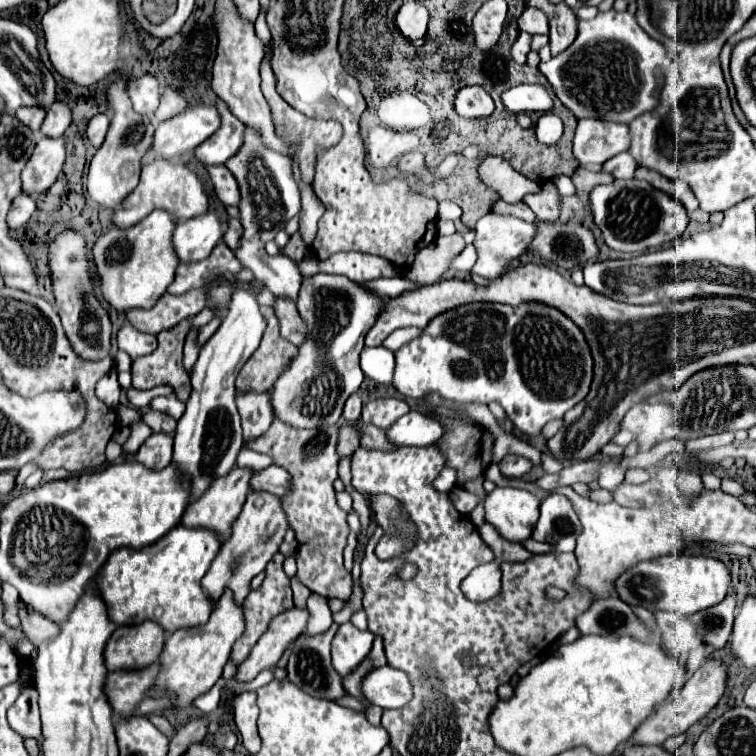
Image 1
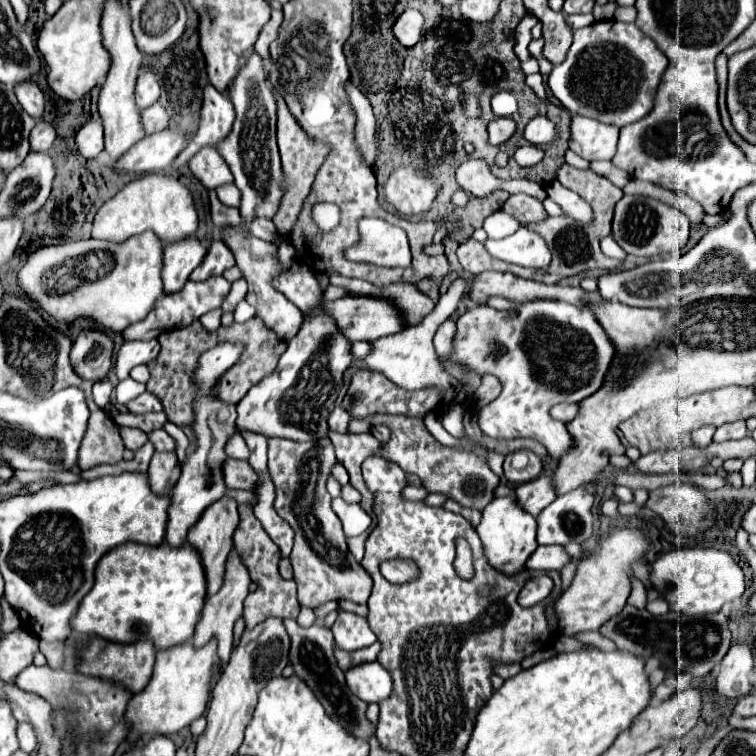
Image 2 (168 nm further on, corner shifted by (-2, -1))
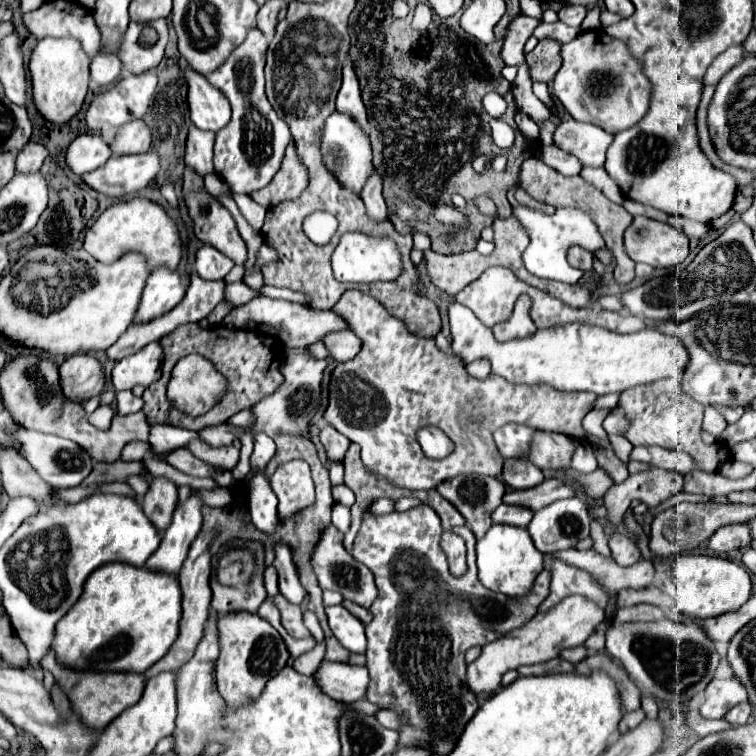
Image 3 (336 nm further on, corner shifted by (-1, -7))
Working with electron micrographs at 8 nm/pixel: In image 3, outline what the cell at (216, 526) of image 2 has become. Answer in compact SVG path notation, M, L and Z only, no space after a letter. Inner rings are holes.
M201 532L197 536L197 540L193 542L187 560L183 562L183 568L179 572L179 586L183 588L183 624L179 628L179 640L175 640L175 644L171 646L171 652L167 652L167 656L163 660L159 660L159 664L153 664L147 672L143 672L143 676L147 676L147 680L159 672L179 670L185 662L191 660L197 644L203 638L205 622L209 618L209 602L211 602L211 588L209 588L209 576L211 576L209 544L211 544L211 538L213 538L211 532Z

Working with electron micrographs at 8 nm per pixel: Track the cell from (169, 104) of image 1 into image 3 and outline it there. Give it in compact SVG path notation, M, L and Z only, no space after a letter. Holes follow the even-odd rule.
M143 120L129 122L121 126L111 142L111 150L115 156L125 154L143 154L151 146L151 130Z

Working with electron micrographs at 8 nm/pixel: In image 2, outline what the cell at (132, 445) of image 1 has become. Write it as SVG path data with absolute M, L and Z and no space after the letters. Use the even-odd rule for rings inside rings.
M154 430L154 432L150 432L150 434L148 434L148 440L154 444L154 448L156 448L158 452L164 452L164 450L174 452L174 440L172 440L164 430Z

